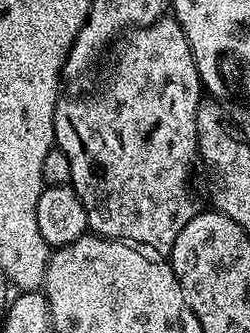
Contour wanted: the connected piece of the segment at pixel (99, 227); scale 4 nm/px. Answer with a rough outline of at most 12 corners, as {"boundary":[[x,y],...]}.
{"boundary":[[172,17],[133,28],[54,141],[87,228],[166,257],[204,99]]}

